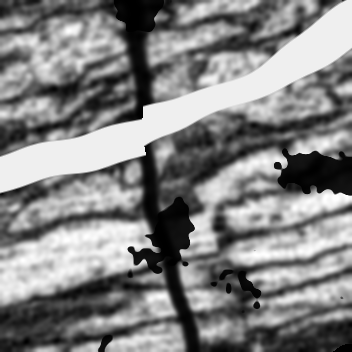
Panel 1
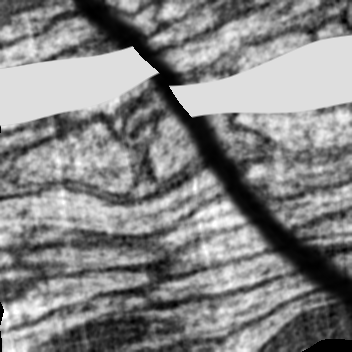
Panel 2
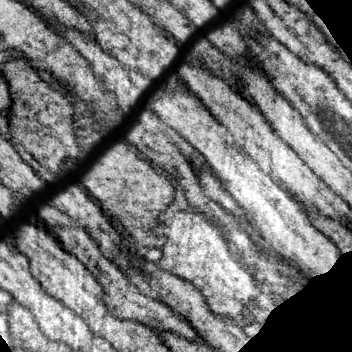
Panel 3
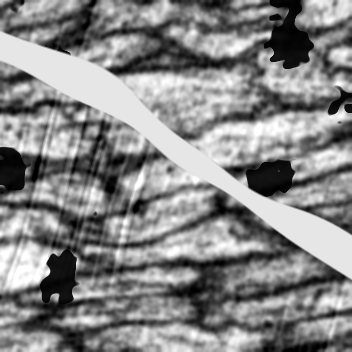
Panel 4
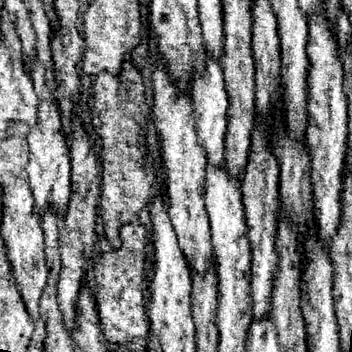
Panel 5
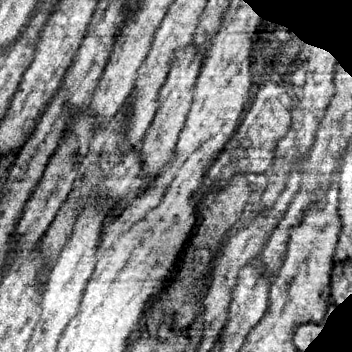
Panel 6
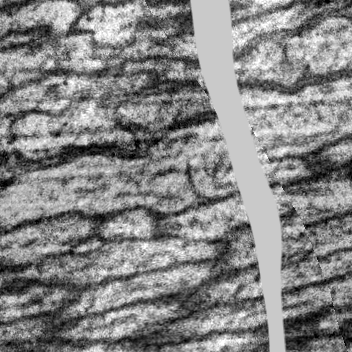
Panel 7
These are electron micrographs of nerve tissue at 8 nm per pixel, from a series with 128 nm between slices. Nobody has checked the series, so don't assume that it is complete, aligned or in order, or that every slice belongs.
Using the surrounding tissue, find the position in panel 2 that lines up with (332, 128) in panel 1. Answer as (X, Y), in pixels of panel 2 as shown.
(337, 168)

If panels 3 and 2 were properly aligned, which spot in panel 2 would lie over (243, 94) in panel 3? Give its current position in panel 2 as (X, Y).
(207, 275)

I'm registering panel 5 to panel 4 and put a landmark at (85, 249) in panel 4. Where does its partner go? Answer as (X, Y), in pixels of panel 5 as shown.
(249, 250)

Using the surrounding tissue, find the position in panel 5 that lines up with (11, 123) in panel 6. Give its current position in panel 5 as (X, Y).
(339, 172)

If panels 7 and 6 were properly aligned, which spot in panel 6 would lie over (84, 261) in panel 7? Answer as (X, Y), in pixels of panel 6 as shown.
(142, 88)

